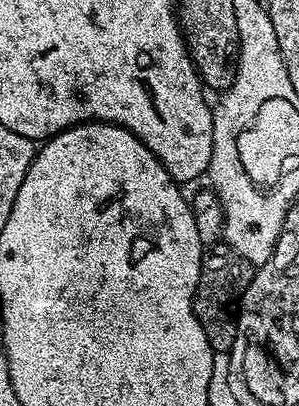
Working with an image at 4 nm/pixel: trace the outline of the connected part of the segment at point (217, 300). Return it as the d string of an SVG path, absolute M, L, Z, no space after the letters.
M219 244L209 247L202 255L198 290L194 294L194 315L208 336L208 344L215 354L229 354L236 340L242 294L254 279L255 267L240 252Z

